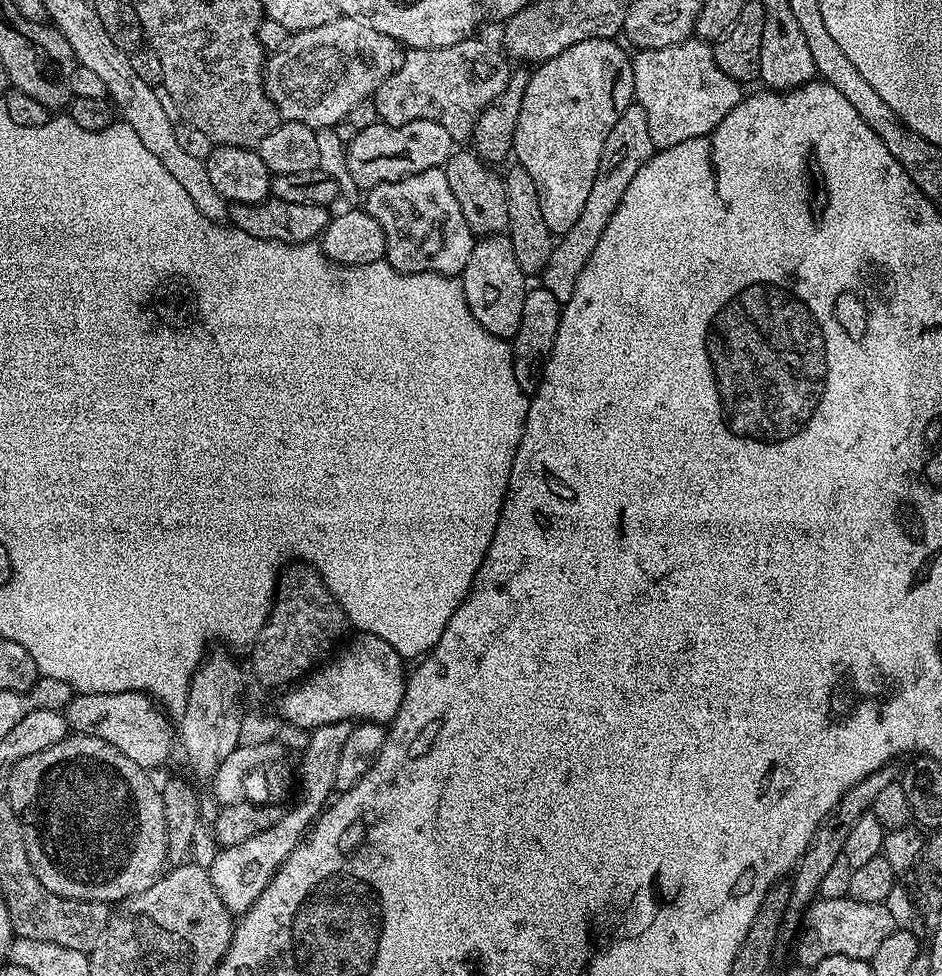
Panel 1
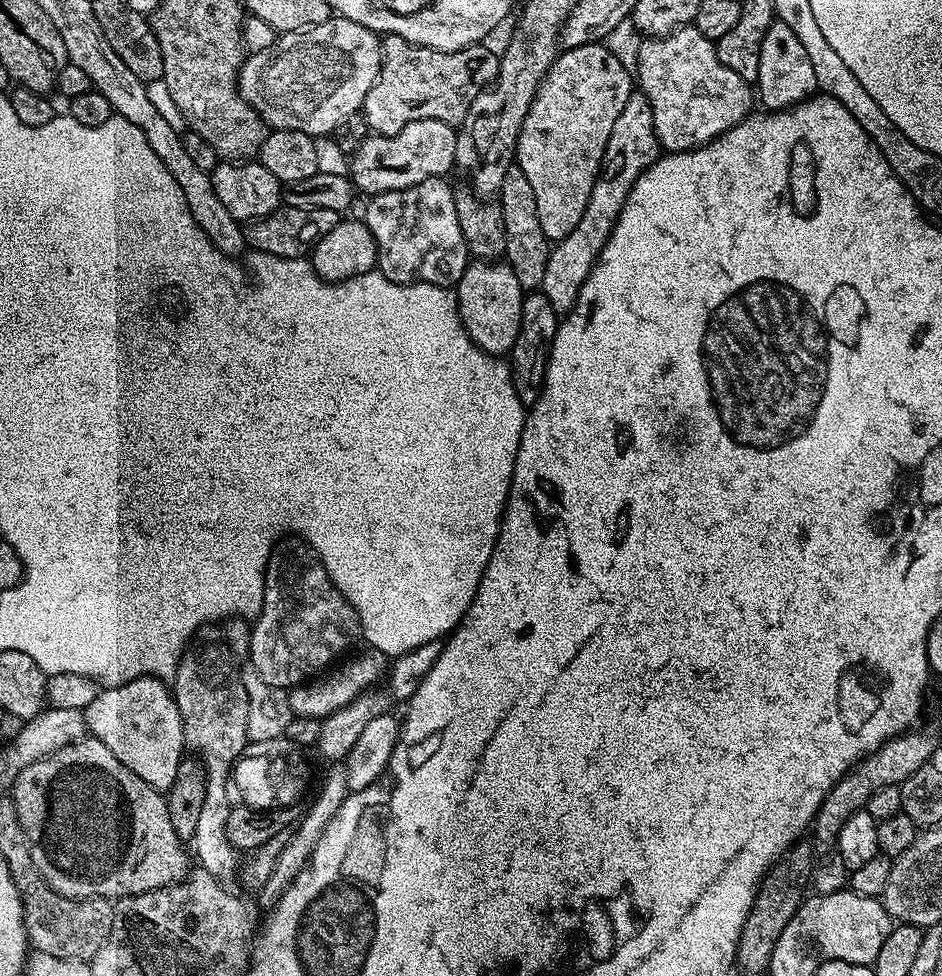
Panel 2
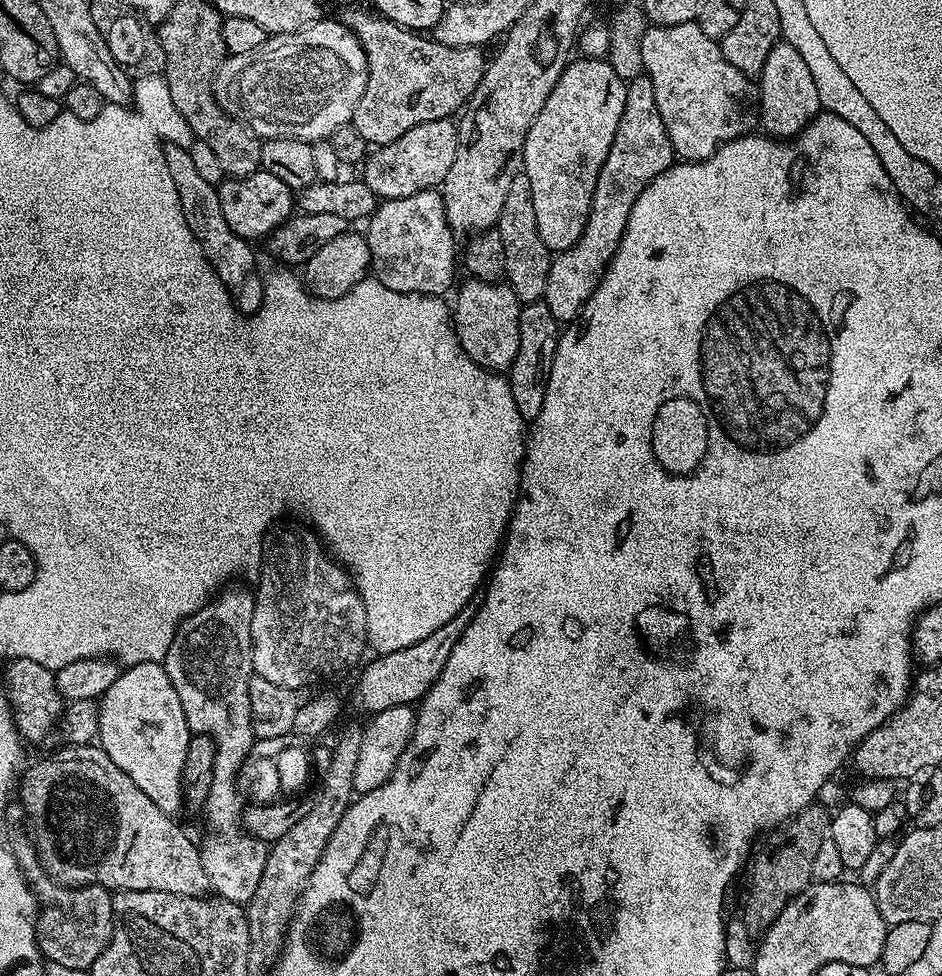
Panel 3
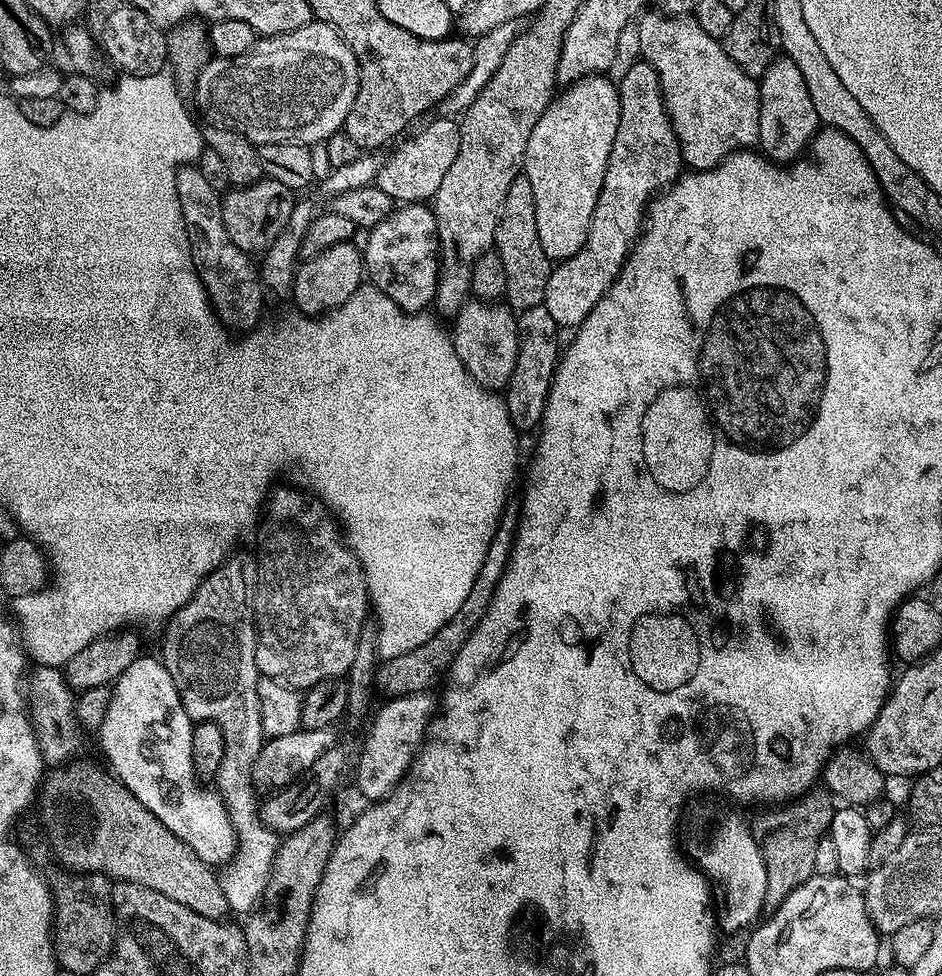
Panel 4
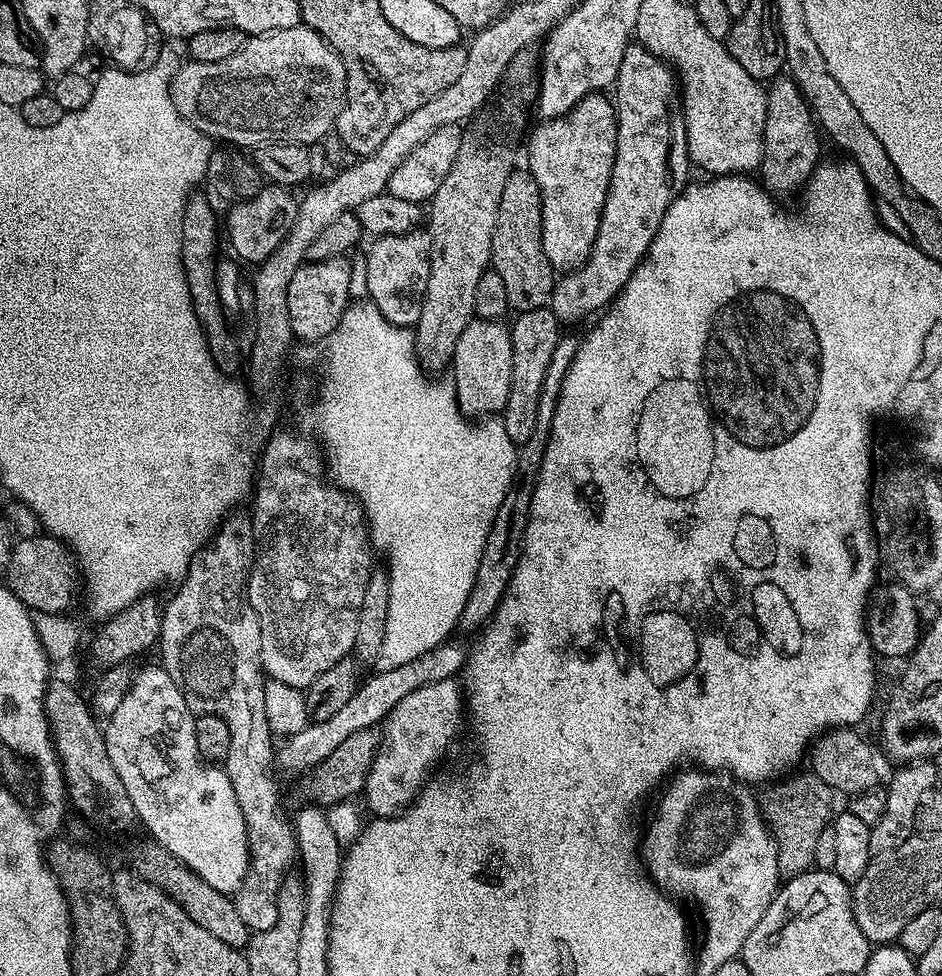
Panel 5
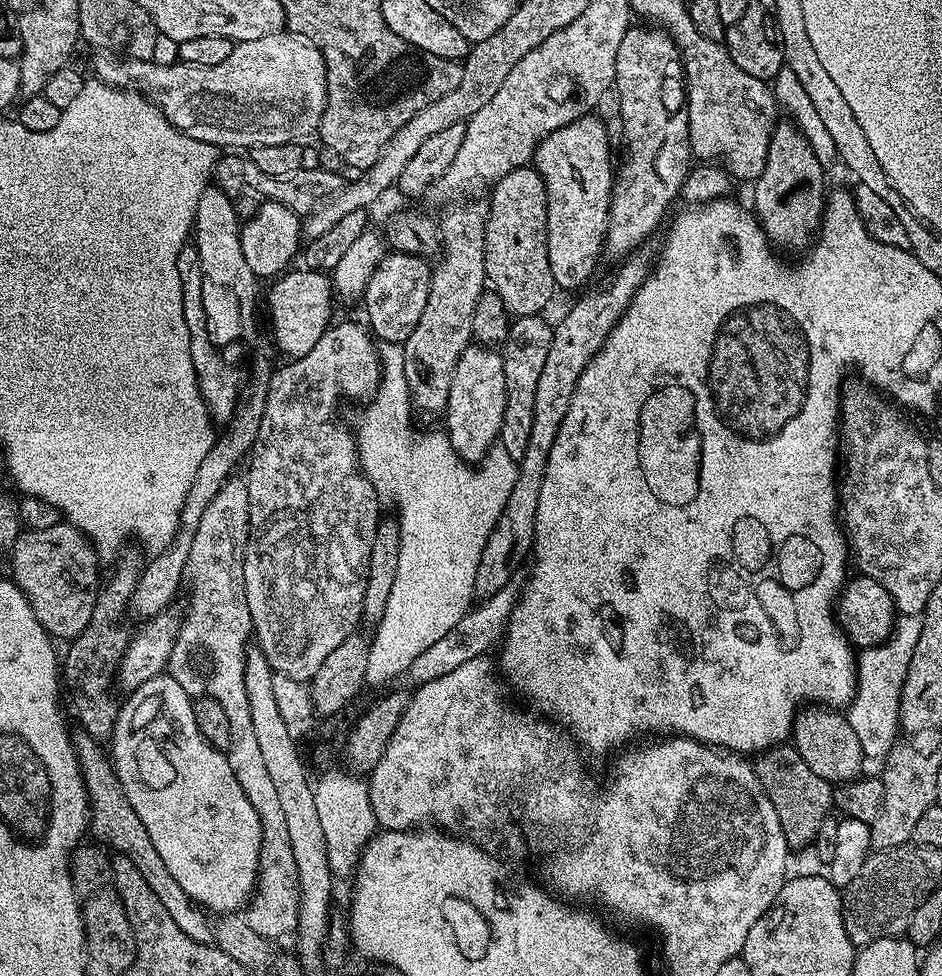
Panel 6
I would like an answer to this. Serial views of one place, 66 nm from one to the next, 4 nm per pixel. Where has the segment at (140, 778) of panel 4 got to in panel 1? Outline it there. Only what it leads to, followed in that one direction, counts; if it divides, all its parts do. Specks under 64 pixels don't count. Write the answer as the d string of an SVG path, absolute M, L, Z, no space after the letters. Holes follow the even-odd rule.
M81 692L73 695L71 702L62 711L64 720L73 733L110 742L110 746L122 750L130 762L145 770L153 770L159 764L166 763L172 752L172 744L174 748L173 721L145 692Z

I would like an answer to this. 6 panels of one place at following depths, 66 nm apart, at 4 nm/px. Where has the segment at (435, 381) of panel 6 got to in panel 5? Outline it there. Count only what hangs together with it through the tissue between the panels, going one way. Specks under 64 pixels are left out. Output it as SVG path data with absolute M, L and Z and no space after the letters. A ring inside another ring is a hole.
M480 128L465 131L450 174L446 174L427 205L426 231L432 238L432 261L422 314L414 326L416 358L425 373L440 374L451 365L454 346L458 346L462 330L474 319L478 278L489 271L492 263L498 202L502 202L502 190L512 171L510 145L503 144L496 136L487 136Z

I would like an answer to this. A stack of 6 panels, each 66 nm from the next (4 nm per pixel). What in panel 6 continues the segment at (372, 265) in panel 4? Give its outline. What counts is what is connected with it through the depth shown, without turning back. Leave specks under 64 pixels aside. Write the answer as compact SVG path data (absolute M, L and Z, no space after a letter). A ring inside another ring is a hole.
M389 251L378 262L374 274L370 274L370 282L366 286L362 297L364 312L368 315L367 325L371 333L384 344L403 345L406 338L410 338L410 330L418 326L418 318L422 318L422 309L426 307L426 294L430 290L432 268L425 257L414 252Z

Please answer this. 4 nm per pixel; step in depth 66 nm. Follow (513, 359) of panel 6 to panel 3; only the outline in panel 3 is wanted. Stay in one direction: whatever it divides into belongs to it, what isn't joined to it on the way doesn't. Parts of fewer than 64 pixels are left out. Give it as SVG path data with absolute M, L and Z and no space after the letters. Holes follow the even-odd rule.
M543 299L536 300L532 304L526 304L520 310L520 325L518 326L518 354L514 354L512 367L506 373L506 379L510 386L510 394L514 394L514 403L518 406L518 414L526 422L534 421L538 418L538 410L542 410L542 398L546 398L546 386L550 366L554 362L554 350L560 340L561 325L550 314L550 306L546 306Z

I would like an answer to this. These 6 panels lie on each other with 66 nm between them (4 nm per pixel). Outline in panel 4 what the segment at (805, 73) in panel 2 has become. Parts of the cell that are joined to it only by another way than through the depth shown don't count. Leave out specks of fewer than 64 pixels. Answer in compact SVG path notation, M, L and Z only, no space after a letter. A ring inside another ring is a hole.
M778 58L766 70L764 76L759 77L760 85L760 121L758 122L758 148L773 164L787 166L793 160L801 159L809 151L812 139L815 138L822 121L818 118L818 110L814 110L814 98L810 98L810 90L806 86L806 78L802 78L802 70L794 66L794 62L787 58Z

